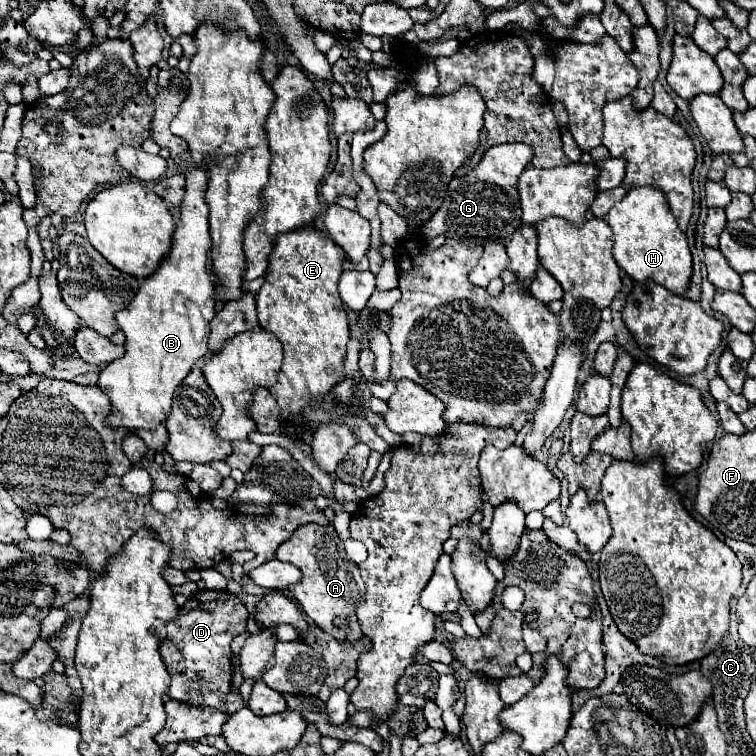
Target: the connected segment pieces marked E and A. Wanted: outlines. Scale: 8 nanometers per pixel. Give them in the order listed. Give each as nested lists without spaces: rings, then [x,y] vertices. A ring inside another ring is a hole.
[[[301,226],[293,232],[279,234],[269,254],[269,268],[265,272],[265,282],[261,290],[255,294],[257,302],[257,318],[259,326],[267,332],[273,332],[283,344],[283,364],[279,370],[277,384],[269,388],[269,392],[277,398],[277,404],[283,408],[283,416],[287,422],[299,422],[299,414],[305,406],[309,406],[313,396],[329,392],[343,374],[345,346],[349,342],[349,322],[345,314],[345,306],[337,294],[337,282],[341,276],[341,262],[345,260],[345,252],[337,246],[325,232],[315,226]]]
[[[305,524],[301,526],[301,532],[293,534],[287,542],[283,542],[277,550],[277,558],[283,562],[289,562],[297,566],[303,572],[303,580],[295,586],[289,586],[289,592],[299,602],[303,612],[327,634],[331,634],[337,640],[355,642],[363,636],[361,624],[357,622],[355,610],[359,604],[365,602],[365,584],[359,576],[357,564],[353,564],[345,550],[343,542],[339,540],[333,526],[315,526]],[[335,618],[347,620],[345,628],[335,624]]]

